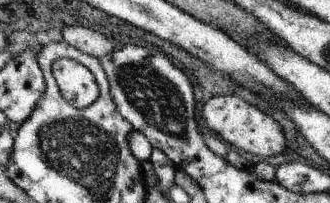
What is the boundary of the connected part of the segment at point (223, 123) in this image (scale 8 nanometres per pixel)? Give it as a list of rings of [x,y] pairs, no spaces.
[[[214,96],[205,102],[201,116],[209,130],[221,141],[229,142],[233,148],[257,154],[262,158],[281,154],[285,148],[285,138],[283,138],[281,126],[273,120],[273,117],[261,112],[259,108],[255,108],[254,105],[245,102],[240,97]]]

